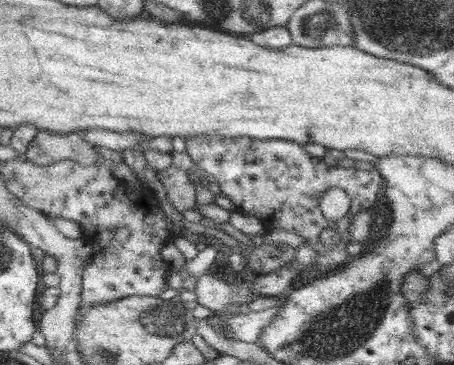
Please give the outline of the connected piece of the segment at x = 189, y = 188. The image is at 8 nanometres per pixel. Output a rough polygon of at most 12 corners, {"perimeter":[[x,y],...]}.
{"perimeter":[[172,165],[157,171],[178,212],[195,209],[196,187]]}

